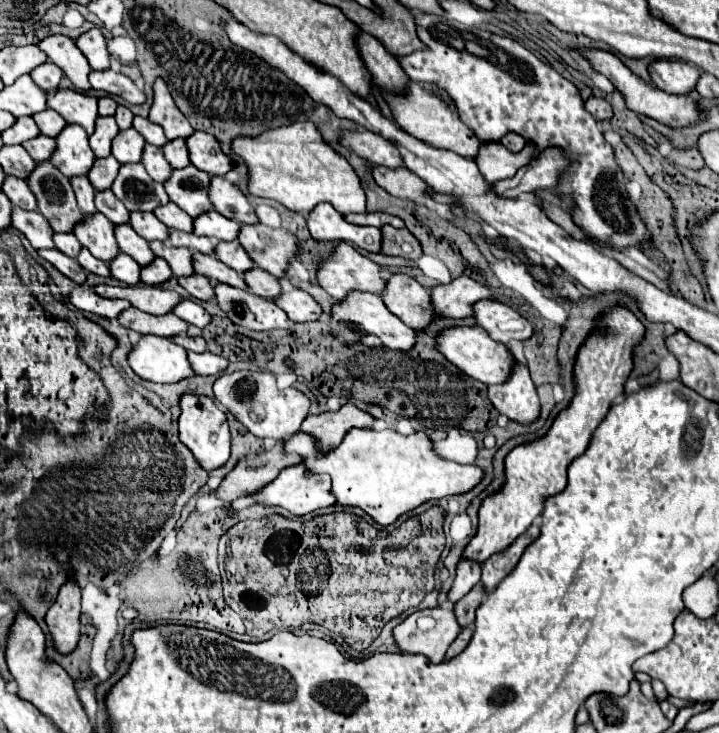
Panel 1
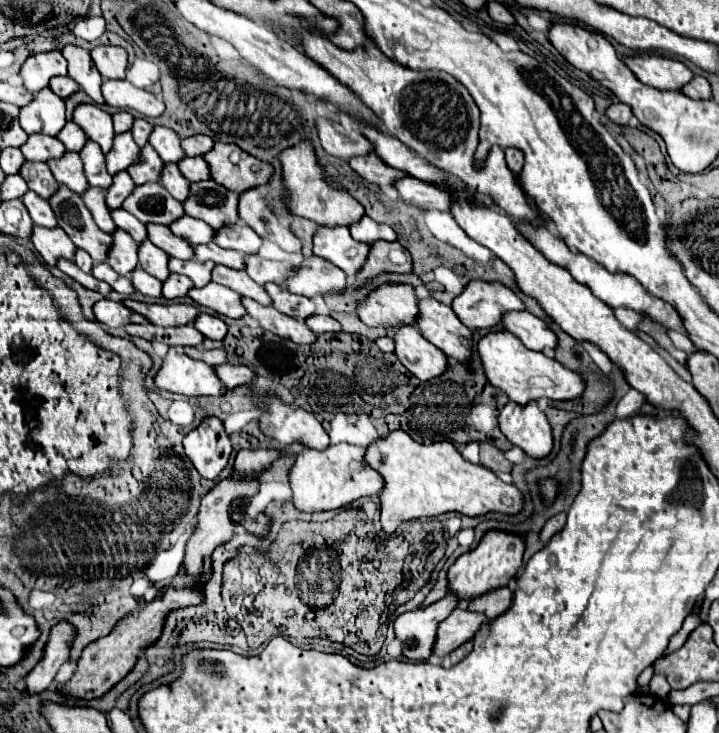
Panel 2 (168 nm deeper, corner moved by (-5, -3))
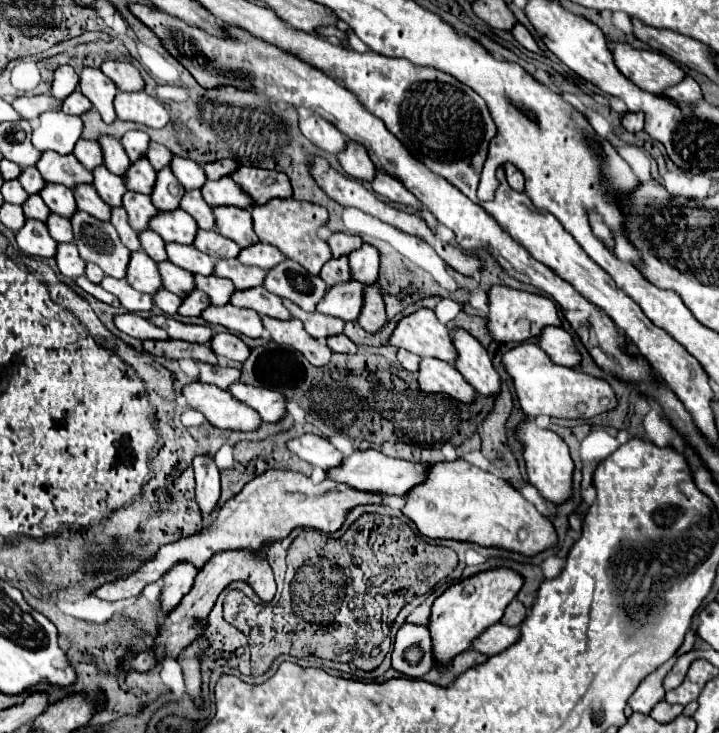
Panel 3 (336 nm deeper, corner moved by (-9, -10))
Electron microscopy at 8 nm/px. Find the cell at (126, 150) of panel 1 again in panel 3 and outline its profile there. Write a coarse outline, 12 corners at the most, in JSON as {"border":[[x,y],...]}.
{"border":[[172,170],[158,172],[150,198],[158,210],[180,208],[186,190]]}

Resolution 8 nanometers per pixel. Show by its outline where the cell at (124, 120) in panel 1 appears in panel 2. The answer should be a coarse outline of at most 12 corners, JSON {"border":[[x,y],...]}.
{"border":[[134,119],[130,133],[136,145],[148,143],[150,125],[146,119]]}

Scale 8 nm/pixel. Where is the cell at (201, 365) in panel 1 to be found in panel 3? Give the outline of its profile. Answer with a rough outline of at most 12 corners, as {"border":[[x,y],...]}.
{"border":[[234,384],[230,394],[264,422],[286,416],[286,398],[270,388]]}

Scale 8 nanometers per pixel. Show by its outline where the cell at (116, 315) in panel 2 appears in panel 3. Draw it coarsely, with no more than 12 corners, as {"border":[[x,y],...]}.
{"border":[[118,314],[118,330],[138,340],[168,340],[168,334],[138,314]]}

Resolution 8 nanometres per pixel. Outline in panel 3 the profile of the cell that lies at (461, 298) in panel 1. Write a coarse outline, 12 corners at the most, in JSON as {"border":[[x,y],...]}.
{"border":[[492,286],[488,330],[498,342],[562,326],[540,294]]}

